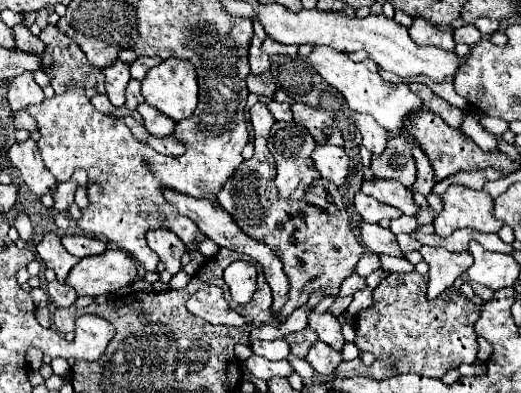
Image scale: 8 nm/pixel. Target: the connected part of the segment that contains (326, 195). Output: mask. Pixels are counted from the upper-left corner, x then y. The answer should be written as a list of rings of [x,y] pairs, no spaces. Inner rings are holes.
[[[254,141],[254,155],[230,175],[230,181],[218,193],[218,203],[226,209],[236,225],[256,241],[264,241],[274,253],[278,253],[286,277],[290,281],[288,301],[282,305],[276,317],[282,321],[294,309],[308,303],[310,295],[324,291],[328,297],[336,297],[342,281],[354,273],[354,267],[364,253],[364,247],[352,233],[350,217],[344,207],[338,187],[328,179],[318,179],[302,201],[286,201],[278,197],[274,189],[276,161],[266,141]]]

